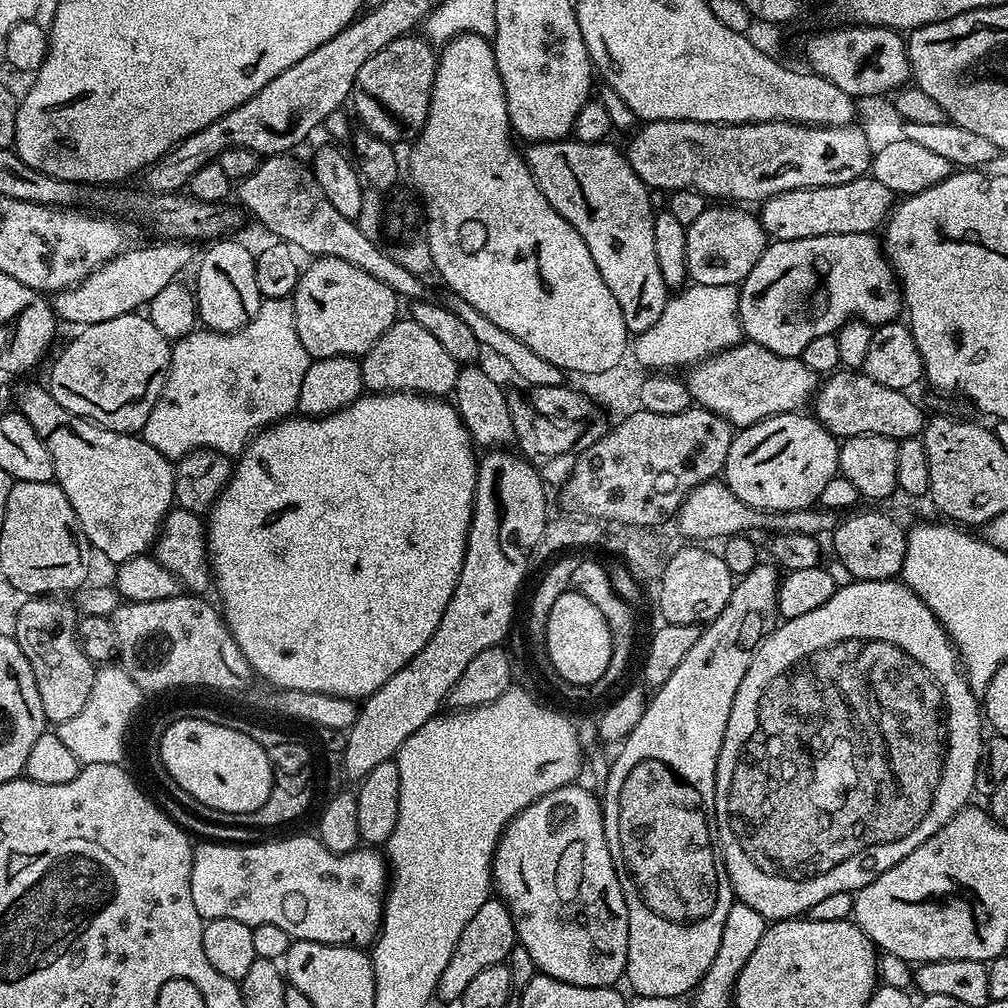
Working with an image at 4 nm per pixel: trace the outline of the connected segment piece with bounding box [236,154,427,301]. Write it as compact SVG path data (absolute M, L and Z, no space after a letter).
M281 154L278 156L265 157L254 174L250 174L246 179L239 181L236 188L236 198L241 207L254 214L276 237L295 249L310 254L309 256L322 257L332 256L340 257L343 261L350 262L351 265L358 266L359 269L366 270L368 274L382 281L384 285L390 286L392 292L399 297L408 297L408 300L423 301L426 297L426 283L421 277L413 275L406 268L400 266L392 259L389 253L385 254L372 242L372 238L362 233L357 223L344 214L340 214L322 192L319 184L315 180L314 173L304 163L304 165L294 159L293 155Z

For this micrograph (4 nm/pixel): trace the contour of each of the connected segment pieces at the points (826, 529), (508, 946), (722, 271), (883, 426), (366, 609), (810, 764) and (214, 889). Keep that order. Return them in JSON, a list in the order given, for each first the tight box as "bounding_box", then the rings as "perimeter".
[{"bounding_box":[674,479,838,542],"perimeter":[[[723,479],[707,480],[704,484],[694,488],[682,502],[679,512],[674,517],[675,523],[680,523],[680,532],[689,536],[692,542],[710,542],[712,538],[727,538],[741,534],[752,534],[757,528],[767,534],[804,534],[817,538],[831,533],[838,523],[837,513],[821,510],[813,506],[802,510],[790,510],[789,512],[766,512],[763,508],[752,508],[742,498],[738,498],[731,492]]]},{"bounding_box":[436,898,517,1002],"perimeter":[[[490,898],[482,902],[482,906],[478,906],[478,911],[474,913],[474,918],[466,922],[466,930],[462,930],[462,938],[458,938],[458,946],[452,951],[446,970],[442,970],[442,978],[436,987],[436,996],[452,1002],[459,1001],[462,990],[466,990],[468,983],[481,970],[505,963],[517,944],[516,927],[507,904],[499,898]]]},{"bounding_box":[686,206,770,286],"perimeter":[[[710,206],[694,223],[687,225],[686,258],[688,259],[688,276],[691,283],[702,286],[726,286],[727,284],[739,285],[754,270],[758,258],[762,258],[764,249],[770,243],[770,237],[764,231],[759,219],[748,212],[743,212],[740,206]]]},{"bounding_box":[814,370,926,442],"perimeter":[[[837,370],[814,393],[814,415],[831,436],[881,436],[897,442],[915,440],[923,433],[926,415],[907,391],[890,390],[856,370]]]},{"bounding_box":[206,392,478,702],"perimeter":[[[415,392],[365,394],[350,406],[346,406],[337,412],[332,412],[328,416],[296,419],[280,420],[273,424],[272,427],[266,428],[262,432],[257,432],[249,440],[247,448],[240,453],[235,461],[234,471],[228,484],[222,489],[216,503],[210,509],[210,515],[206,520],[206,535],[208,537],[214,588],[215,591],[220,591],[221,601],[219,600],[219,603],[222,605],[222,615],[225,624],[228,625],[228,631],[231,632],[234,642],[238,642],[242,654],[248,659],[248,663],[252,665],[253,673],[257,677],[265,676],[270,683],[276,684],[272,686],[280,690],[321,692],[322,694],[341,696],[347,700],[360,702],[375,694],[387,680],[394,678],[394,674],[398,674],[398,670],[402,670],[402,666],[406,666],[406,662],[410,662],[410,658],[414,658],[414,654],[418,654],[418,650],[422,650],[422,646],[426,646],[426,642],[430,642],[430,634],[434,634],[434,630],[438,630],[438,622],[442,622],[442,614],[458,586],[458,578],[464,564],[464,552],[467,550],[468,531],[471,526],[472,507],[474,506],[478,456],[477,453],[472,453],[474,451],[472,437],[469,436],[468,430],[463,421],[460,420],[460,415],[456,413],[455,407],[447,399],[418,396]]]},{"bounding_box":[716,579,986,922],"perimeter":[[[899,579],[848,582],[845,588],[844,585],[837,587],[836,593],[826,602],[822,602],[818,610],[810,610],[810,614],[802,614],[802,618],[777,623],[776,627],[764,637],[760,647],[756,649],[754,658],[750,662],[750,670],[746,670],[746,678],[742,678],[742,686],[738,686],[738,694],[734,694],[734,702],[730,706],[730,718],[726,722],[726,734],[722,738],[722,750],[716,759],[716,833],[720,835],[720,853],[728,871],[728,881],[732,883],[733,897],[739,903],[750,906],[750,910],[758,910],[758,914],[762,914],[765,921],[768,922],[800,918],[811,913],[813,906],[822,902],[822,898],[830,898],[830,894],[839,892],[855,894],[870,882],[874,882],[874,878],[878,878],[883,872],[890,870],[898,862],[902,862],[906,854],[918,850],[918,846],[922,846],[922,842],[938,834],[938,830],[942,830],[942,826],[946,826],[950,818],[954,818],[961,810],[969,807],[971,800],[968,799],[976,792],[976,775],[980,765],[980,755],[984,753],[986,743],[985,733],[980,733],[980,720],[982,724],[981,701],[977,693],[973,692],[972,687],[968,685],[951,638],[938,622],[936,615],[909,590],[907,584]]]},{"bounding_box":[190,835,390,949],"perimeter":[[[315,835],[288,836],[285,840],[269,839],[267,842],[241,846],[239,844],[217,844],[215,842],[200,842],[195,845],[192,853],[192,869],[190,870],[190,898],[194,898],[194,906],[205,922],[218,918],[234,918],[234,922],[248,924],[252,929],[269,924],[286,930],[293,940],[309,940],[319,944],[346,944],[349,948],[367,949],[375,941],[380,921],[384,919],[384,897],[390,883],[390,868],[385,857],[379,851],[368,846],[361,846],[354,852],[331,852]]]}]

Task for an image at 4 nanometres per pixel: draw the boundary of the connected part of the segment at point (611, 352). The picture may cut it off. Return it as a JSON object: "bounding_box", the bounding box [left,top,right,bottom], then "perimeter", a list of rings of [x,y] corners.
{"bounding_box":[406,32,630,374],"perimeter":[[[464,32],[460,36],[455,36],[439,49],[428,122],[424,125],[424,130],[418,139],[411,145],[413,146],[412,157],[409,158],[408,164],[406,160],[407,175],[408,172],[412,175],[412,180],[416,183],[421,198],[424,199],[422,216],[424,220],[428,219],[426,237],[430,254],[433,255],[435,275],[440,275],[448,283],[445,284],[447,291],[456,292],[461,298],[466,298],[466,302],[470,302],[470,306],[476,307],[481,314],[486,314],[490,322],[495,322],[498,326],[502,326],[502,330],[514,334],[514,338],[526,342],[526,346],[530,346],[534,354],[546,358],[546,362],[558,366],[565,374],[570,371],[589,374],[613,369],[625,359],[630,348],[630,333],[622,322],[622,310],[618,310],[618,302],[614,299],[614,294],[610,294],[610,286],[602,282],[602,274],[598,274],[598,266],[594,266],[594,258],[590,258],[590,250],[586,250],[586,242],[582,242],[582,234],[578,234],[578,230],[574,230],[574,226],[570,226],[570,222],[566,222],[566,218],[562,218],[562,214],[558,214],[558,210],[554,210],[554,206],[546,202],[542,190],[538,190],[530,174],[521,149],[516,149],[515,143],[517,144],[517,141],[514,139],[512,123],[508,121],[504,83],[496,65],[495,47],[490,43],[489,37],[479,36],[473,32]]]}

